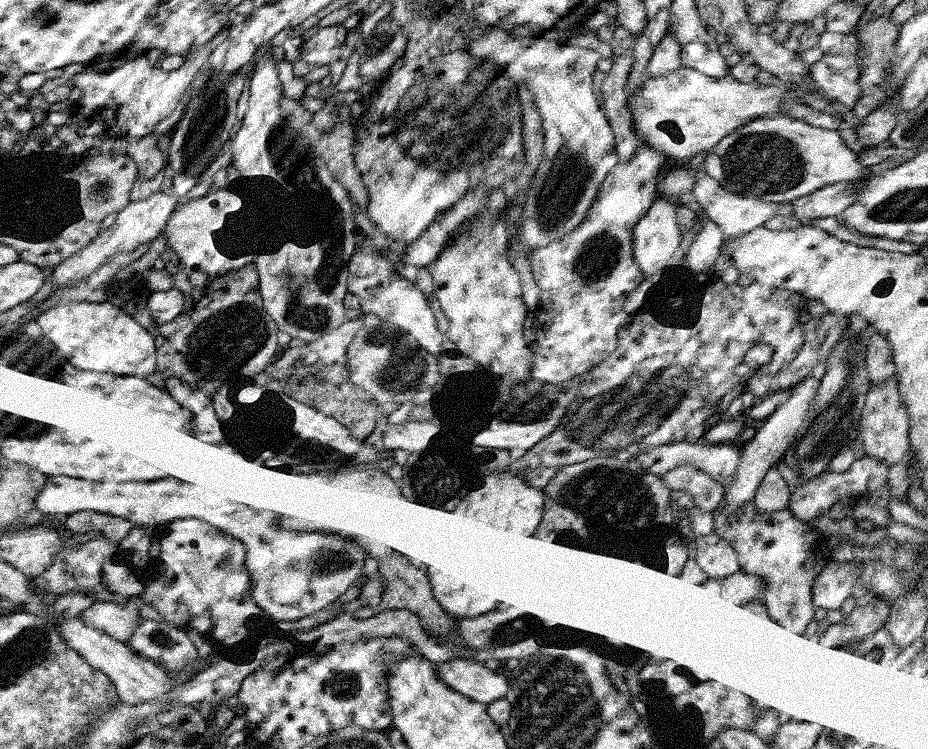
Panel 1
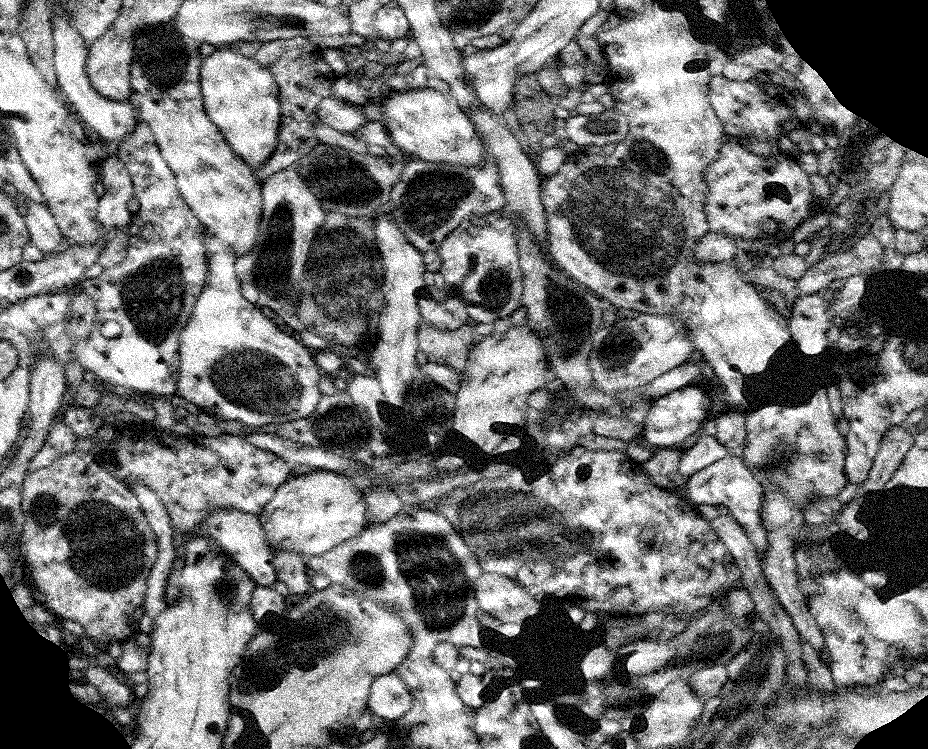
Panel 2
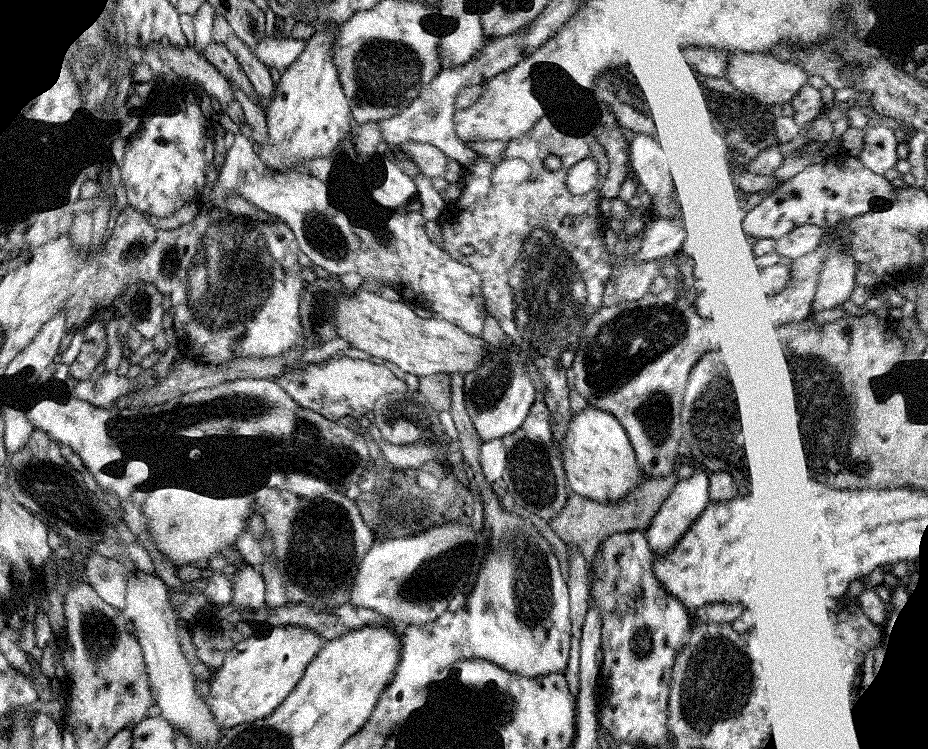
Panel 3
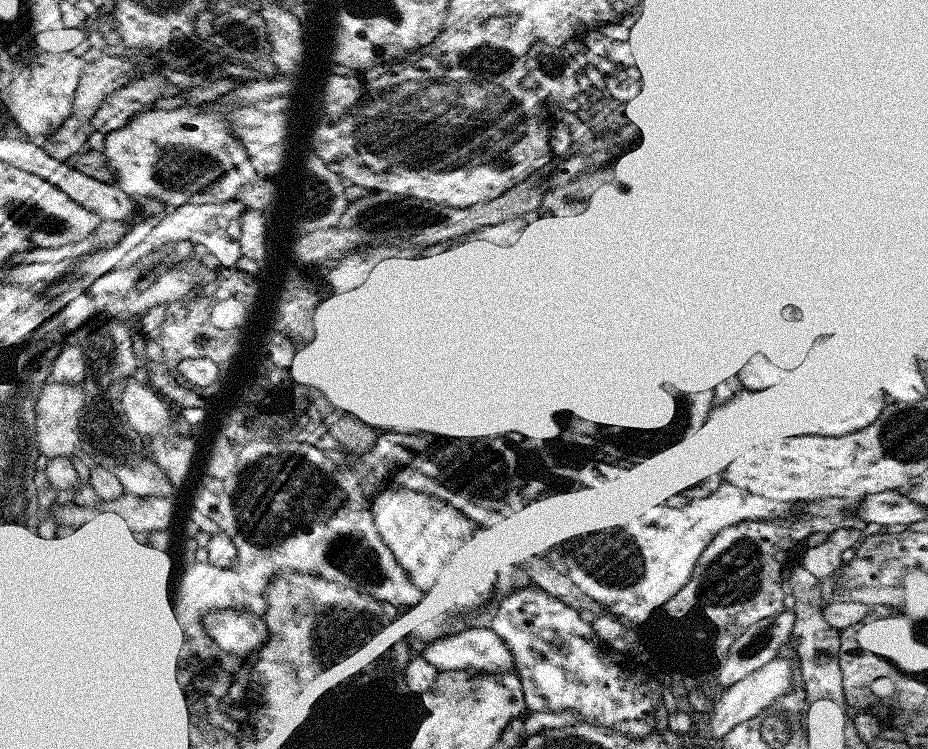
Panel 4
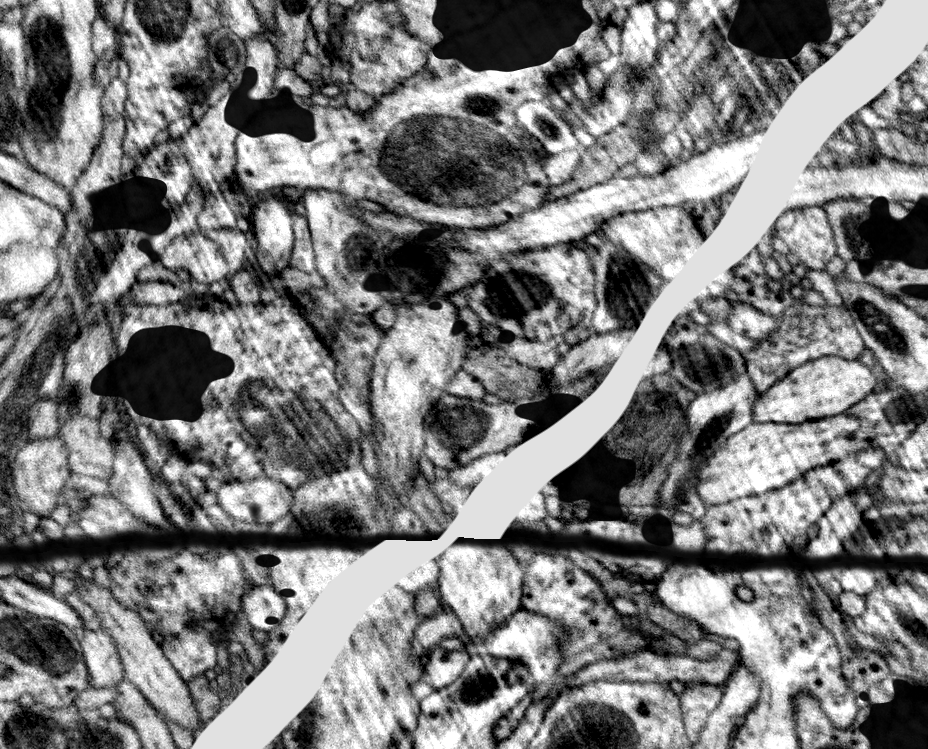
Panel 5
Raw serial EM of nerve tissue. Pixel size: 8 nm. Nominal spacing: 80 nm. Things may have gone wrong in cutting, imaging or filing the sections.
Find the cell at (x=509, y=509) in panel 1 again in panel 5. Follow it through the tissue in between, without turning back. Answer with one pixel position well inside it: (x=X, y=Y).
(x=480, y=581)

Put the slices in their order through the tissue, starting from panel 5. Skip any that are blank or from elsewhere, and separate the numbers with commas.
5, 2, 4, 3, 1

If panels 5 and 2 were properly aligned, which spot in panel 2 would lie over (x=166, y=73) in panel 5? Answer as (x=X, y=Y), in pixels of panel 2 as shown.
(x=881, y=389)

